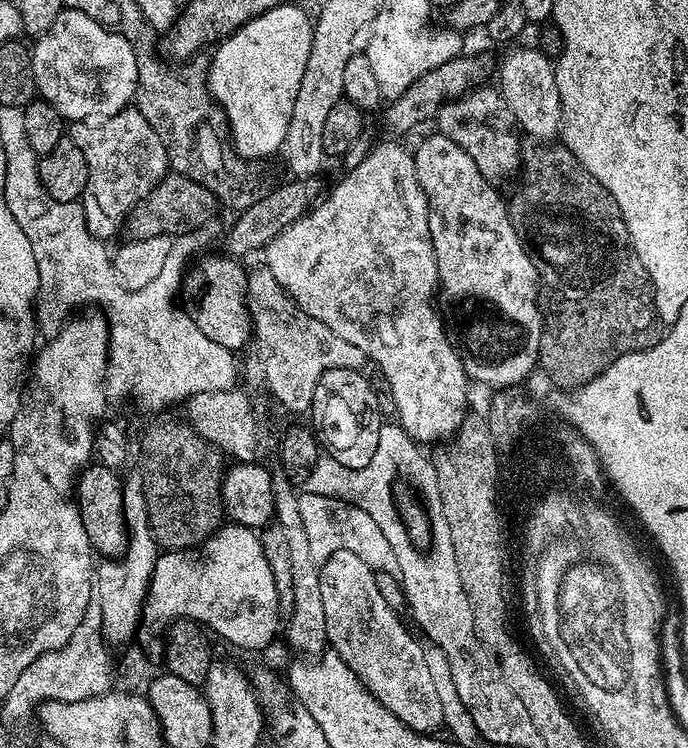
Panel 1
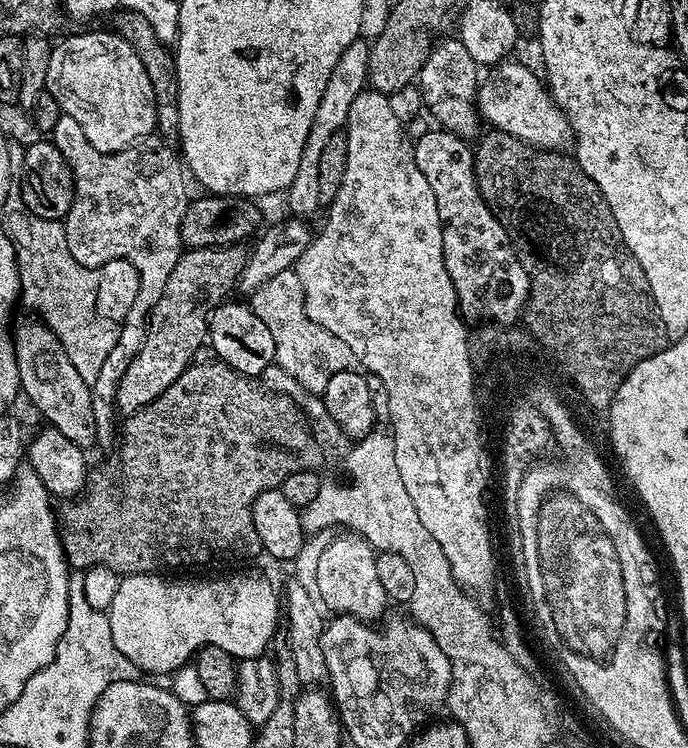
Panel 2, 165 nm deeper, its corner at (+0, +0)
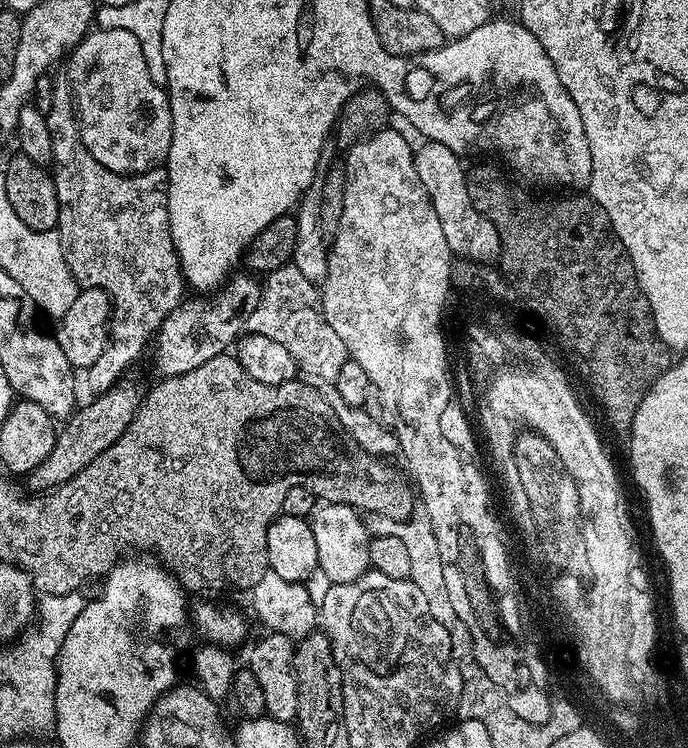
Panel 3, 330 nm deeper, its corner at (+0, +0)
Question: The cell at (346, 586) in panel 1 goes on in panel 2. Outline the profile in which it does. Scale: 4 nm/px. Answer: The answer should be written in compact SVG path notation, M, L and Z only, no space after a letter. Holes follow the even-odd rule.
M347 535L332 538L318 558L319 592L329 613L353 616L365 622L379 621L385 615L384 607L389 607L390 601L378 578L378 552L361 535Z

